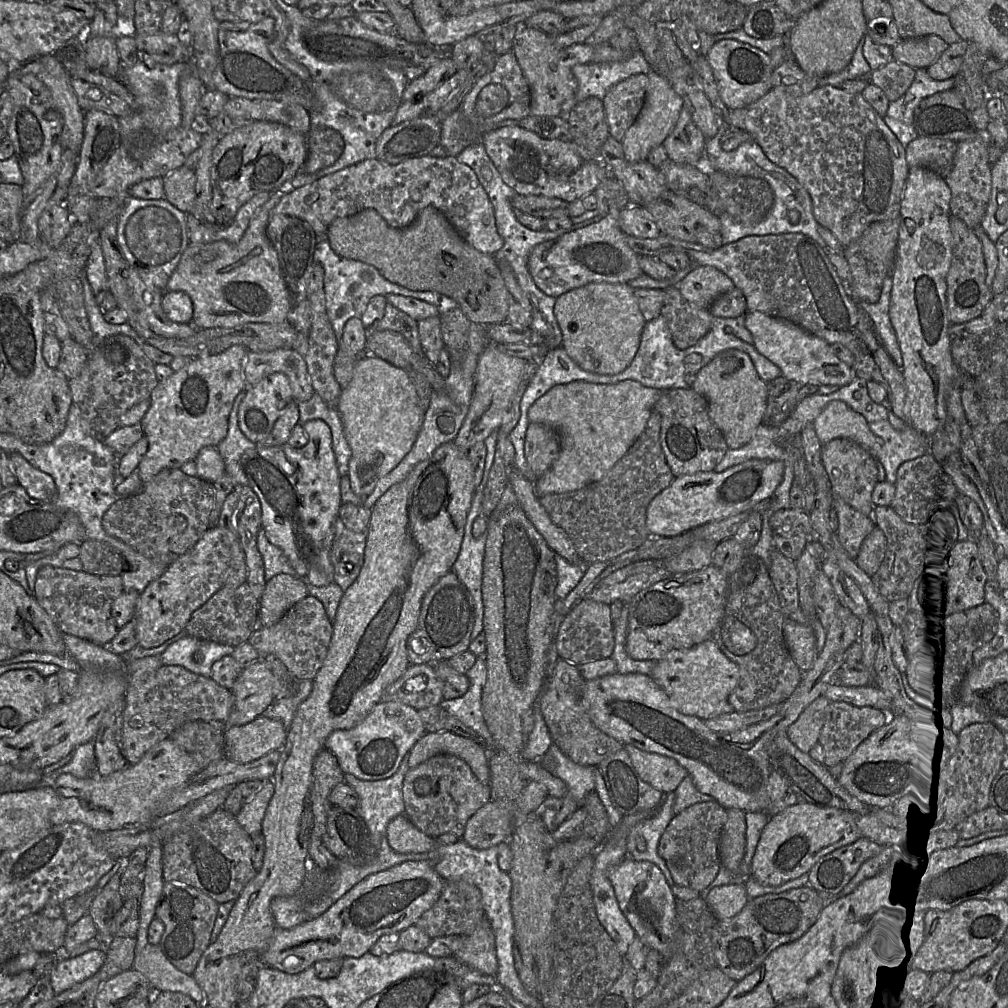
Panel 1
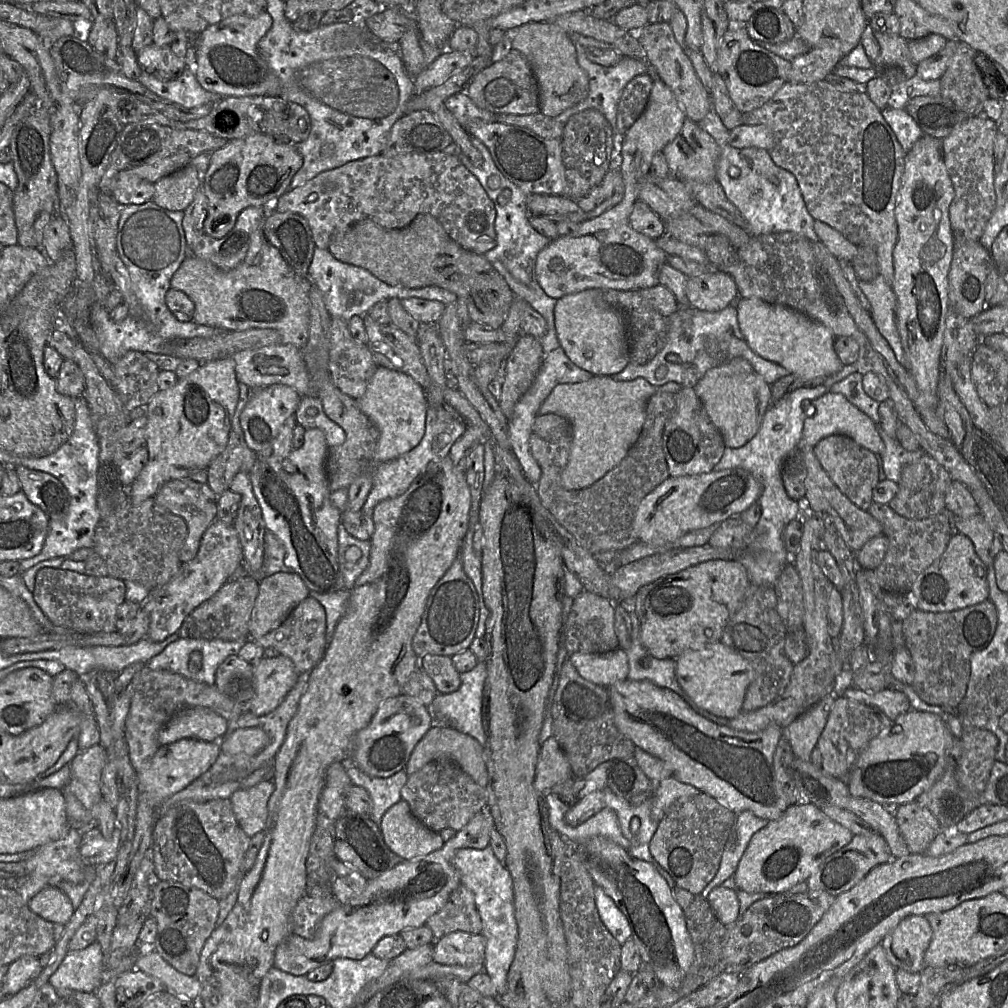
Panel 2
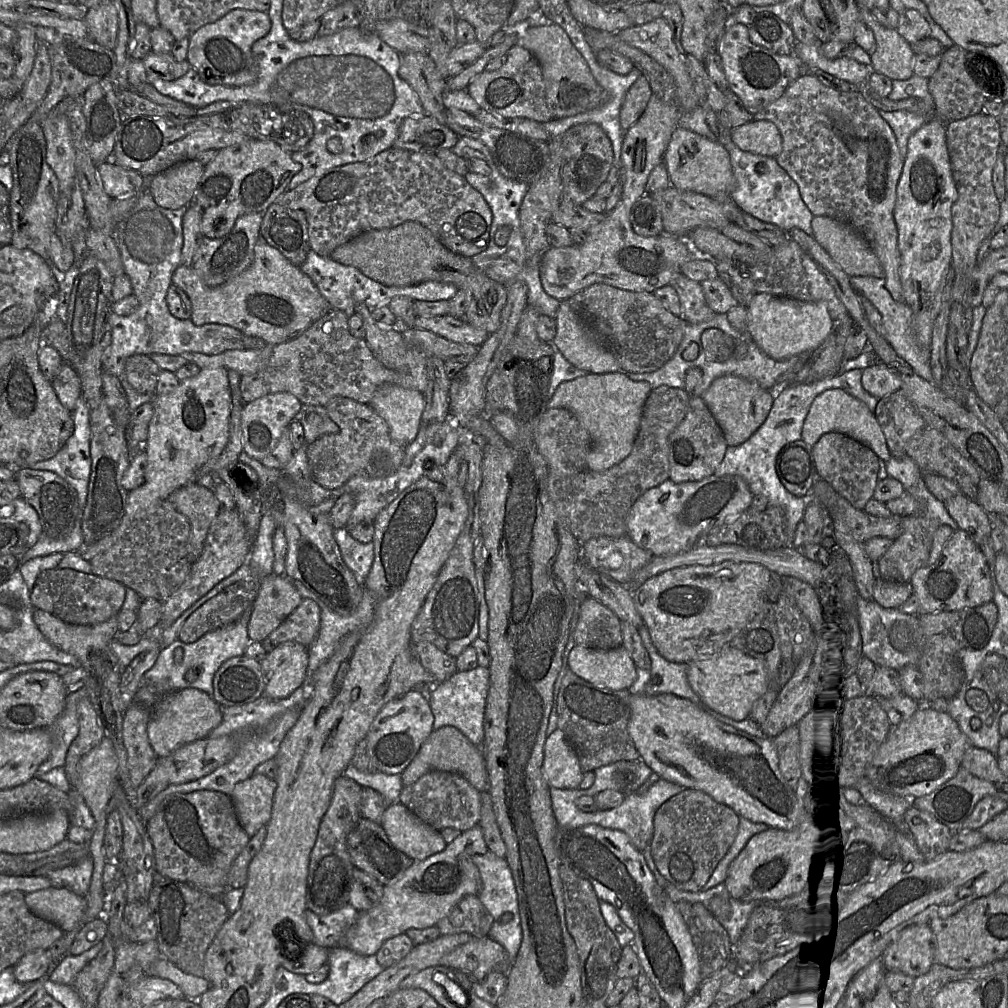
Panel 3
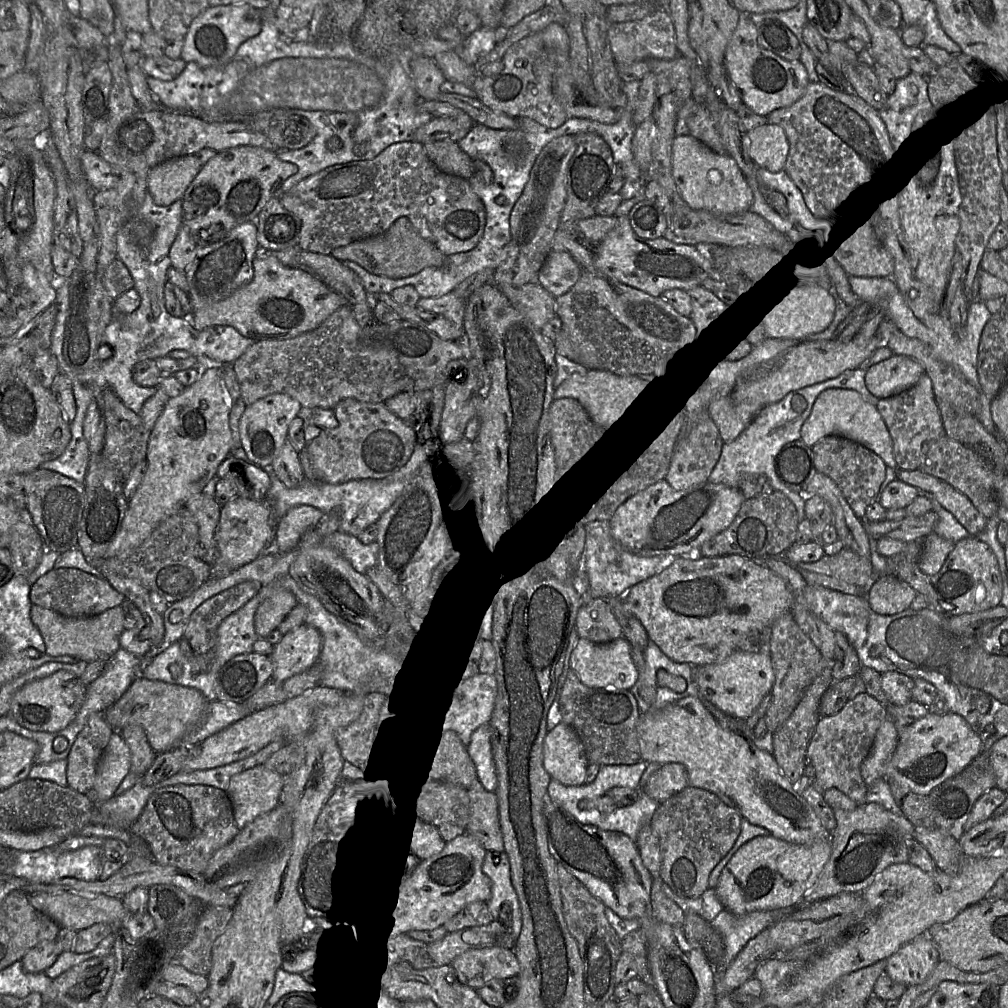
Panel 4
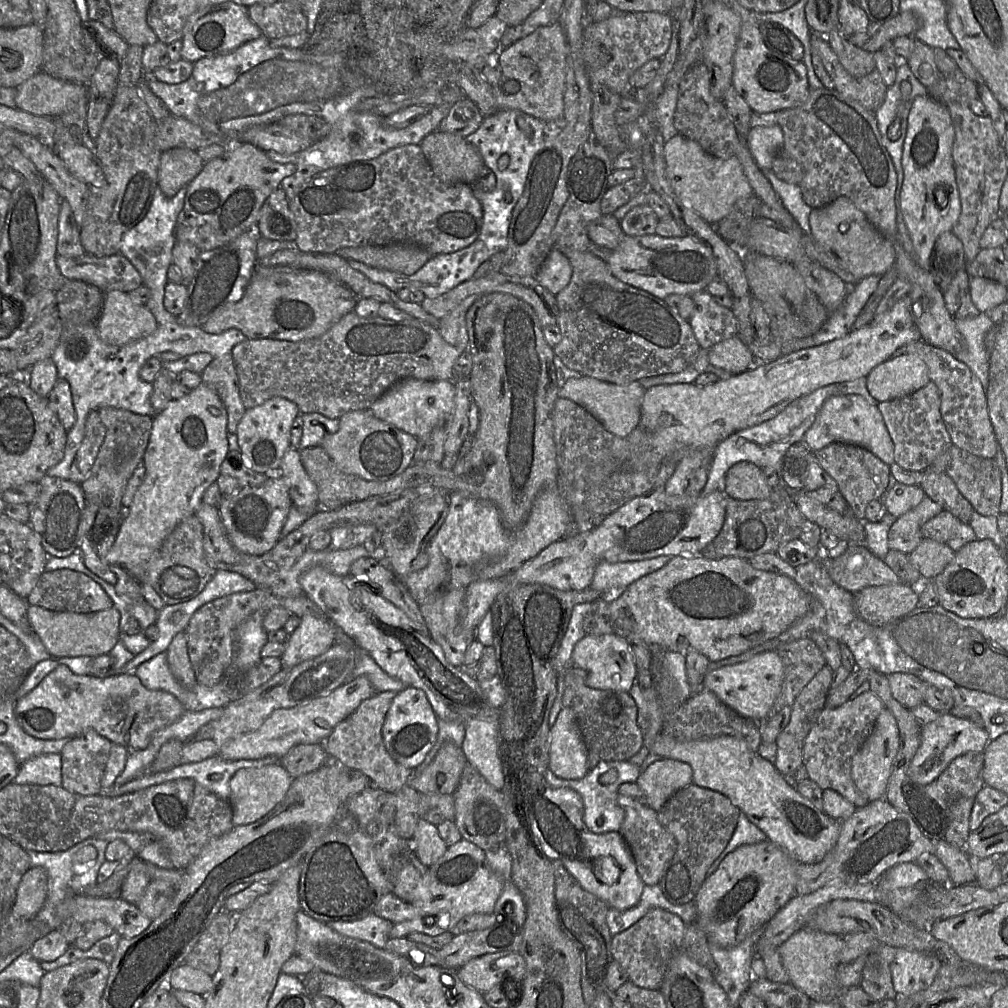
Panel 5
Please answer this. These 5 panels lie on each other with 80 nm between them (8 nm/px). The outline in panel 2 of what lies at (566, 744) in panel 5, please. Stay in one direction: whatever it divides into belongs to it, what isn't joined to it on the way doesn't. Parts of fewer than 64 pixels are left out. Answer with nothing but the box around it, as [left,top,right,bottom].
[534,735,575,796]

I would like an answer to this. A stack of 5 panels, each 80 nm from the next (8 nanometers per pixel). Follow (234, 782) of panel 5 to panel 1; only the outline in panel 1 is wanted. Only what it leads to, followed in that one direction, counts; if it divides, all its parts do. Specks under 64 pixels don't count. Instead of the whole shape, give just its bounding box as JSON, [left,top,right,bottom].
[236,778,275,837]

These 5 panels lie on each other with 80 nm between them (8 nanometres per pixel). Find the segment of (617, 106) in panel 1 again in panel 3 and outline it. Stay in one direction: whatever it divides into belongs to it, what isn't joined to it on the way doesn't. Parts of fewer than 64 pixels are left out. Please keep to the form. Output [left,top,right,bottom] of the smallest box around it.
[620,75,653,131]

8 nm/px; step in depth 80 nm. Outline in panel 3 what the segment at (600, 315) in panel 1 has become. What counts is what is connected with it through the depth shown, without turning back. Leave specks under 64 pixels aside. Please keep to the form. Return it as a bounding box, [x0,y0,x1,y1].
[552,300,620,374]

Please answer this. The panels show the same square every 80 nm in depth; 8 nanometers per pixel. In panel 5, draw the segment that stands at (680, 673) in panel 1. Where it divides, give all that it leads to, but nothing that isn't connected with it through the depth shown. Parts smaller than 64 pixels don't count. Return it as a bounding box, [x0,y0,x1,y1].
[703,651,784,720]

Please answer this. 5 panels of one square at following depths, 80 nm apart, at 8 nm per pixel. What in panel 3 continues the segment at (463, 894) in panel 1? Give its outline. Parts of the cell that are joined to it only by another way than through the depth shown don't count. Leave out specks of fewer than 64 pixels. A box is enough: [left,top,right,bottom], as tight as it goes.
[436,895,493,937]

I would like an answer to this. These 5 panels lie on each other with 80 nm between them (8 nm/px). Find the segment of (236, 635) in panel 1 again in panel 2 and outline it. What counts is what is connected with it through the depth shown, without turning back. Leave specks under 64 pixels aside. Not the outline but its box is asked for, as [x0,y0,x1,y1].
[177,575,259,641]

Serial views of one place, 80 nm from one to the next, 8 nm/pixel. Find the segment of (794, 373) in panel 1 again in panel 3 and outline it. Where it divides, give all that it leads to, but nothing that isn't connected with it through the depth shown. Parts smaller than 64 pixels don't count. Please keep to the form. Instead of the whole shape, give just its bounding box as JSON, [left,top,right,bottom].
[747,293,833,360]

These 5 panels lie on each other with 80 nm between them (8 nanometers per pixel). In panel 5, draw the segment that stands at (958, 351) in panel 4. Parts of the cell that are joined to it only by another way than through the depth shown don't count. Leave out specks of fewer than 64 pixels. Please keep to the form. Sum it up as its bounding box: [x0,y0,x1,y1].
[953,285,994,390]

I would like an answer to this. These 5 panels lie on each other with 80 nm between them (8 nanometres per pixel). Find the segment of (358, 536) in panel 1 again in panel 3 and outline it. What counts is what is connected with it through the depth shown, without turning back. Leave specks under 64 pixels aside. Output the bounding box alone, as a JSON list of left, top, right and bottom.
[334,527,374,584]

